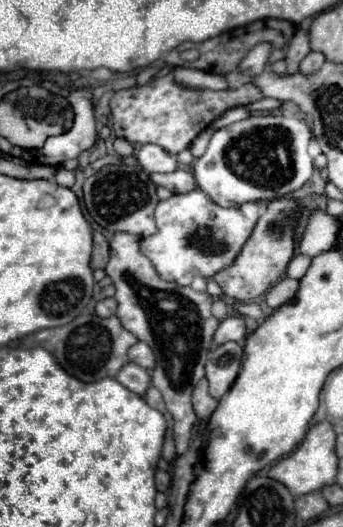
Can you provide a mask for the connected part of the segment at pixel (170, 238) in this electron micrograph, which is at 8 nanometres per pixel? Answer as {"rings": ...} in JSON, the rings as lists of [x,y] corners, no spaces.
{"rings":[[[195,180],[195,190],[187,192],[187,194],[175,194],[169,200],[163,200],[157,204],[157,208],[155,208],[157,234],[141,240],[141,252],[151,260],[159,278],[163,278],[165,282],[177,282],[181,286],[189,286],[191,280],[183,280],[183,276],[211,278],[219,270],[227,268],[235,260],[235,256],[239,254],[239,250],[245,244],[245,240],[249,238],[249,234],[253,232],[257,218],[259,218],[259,206],[255,202],[245,202],[243,206],[223,208],[223,206],[211,202],[203,194],[203,190],[197,188]]]}

